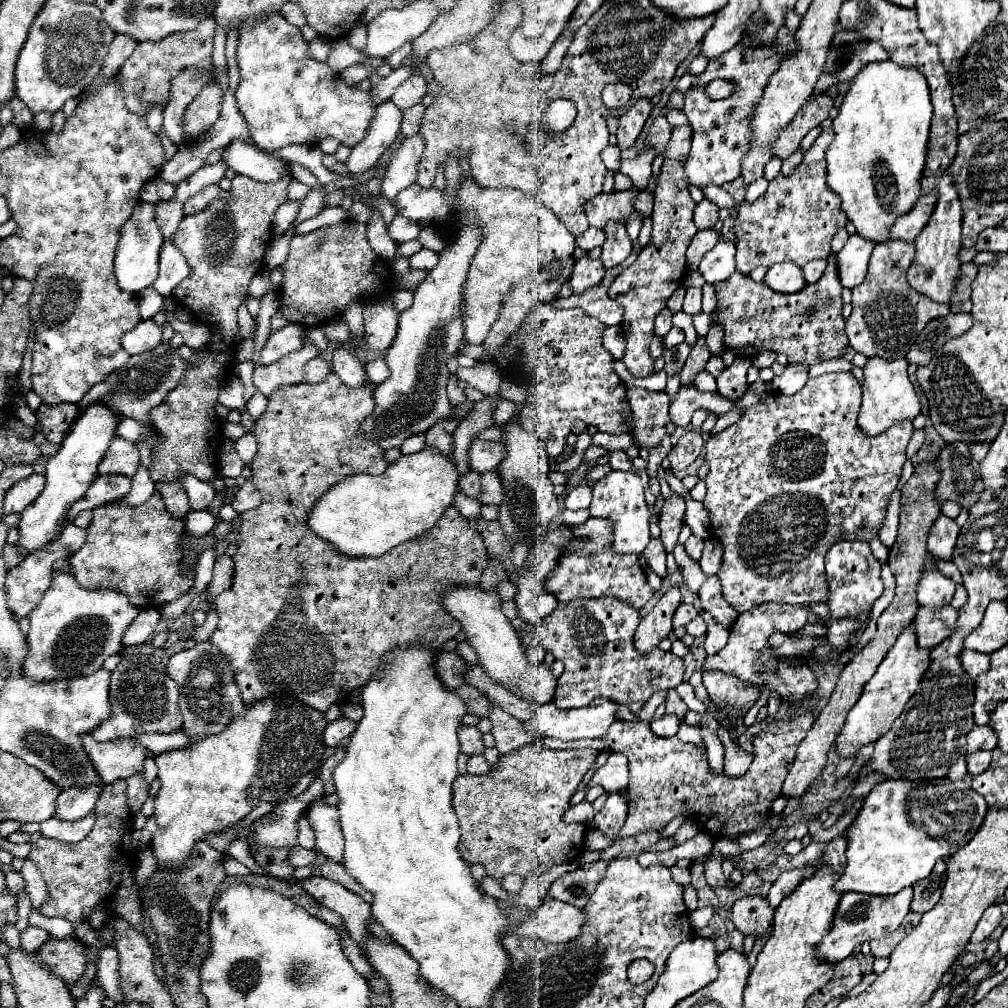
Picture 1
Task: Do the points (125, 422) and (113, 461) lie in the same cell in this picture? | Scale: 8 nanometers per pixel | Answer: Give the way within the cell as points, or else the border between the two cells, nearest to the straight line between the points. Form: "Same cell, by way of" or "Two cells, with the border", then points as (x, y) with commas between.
Two cells, with the border (115, 436), (123, 437), (128, 441), (135, 442)

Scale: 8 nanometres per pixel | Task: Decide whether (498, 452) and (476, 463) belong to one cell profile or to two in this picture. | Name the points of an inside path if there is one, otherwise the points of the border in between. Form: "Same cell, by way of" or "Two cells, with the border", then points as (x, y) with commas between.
Same cell, by way of (487, 462)

